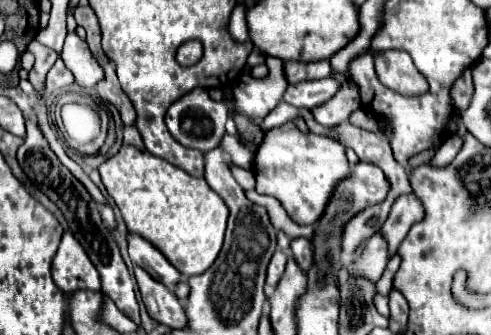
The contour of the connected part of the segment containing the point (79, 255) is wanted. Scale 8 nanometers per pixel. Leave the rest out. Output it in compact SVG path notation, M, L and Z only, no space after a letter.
M66 231L52 261L52 279L64 295L72 295L78 289L100 291L100 275L88 259L84 247L76 237Z

